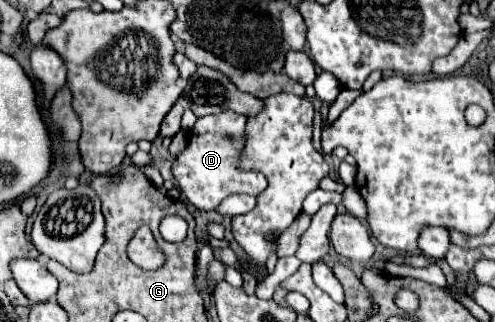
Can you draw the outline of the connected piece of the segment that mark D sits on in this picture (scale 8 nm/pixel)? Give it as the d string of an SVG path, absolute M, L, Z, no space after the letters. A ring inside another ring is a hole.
M223 111L219 115L207 115L197 119L193 131L189 133L189 143L183 153L179 153L173 161L173 177L177 181L179 191L193 203L199 211L213 211L217 205L233 193L247 193L259 195L267 187L267 179L255 171L241 171L237 169L237 155L241 145L241 135L245 129L245 115Z

